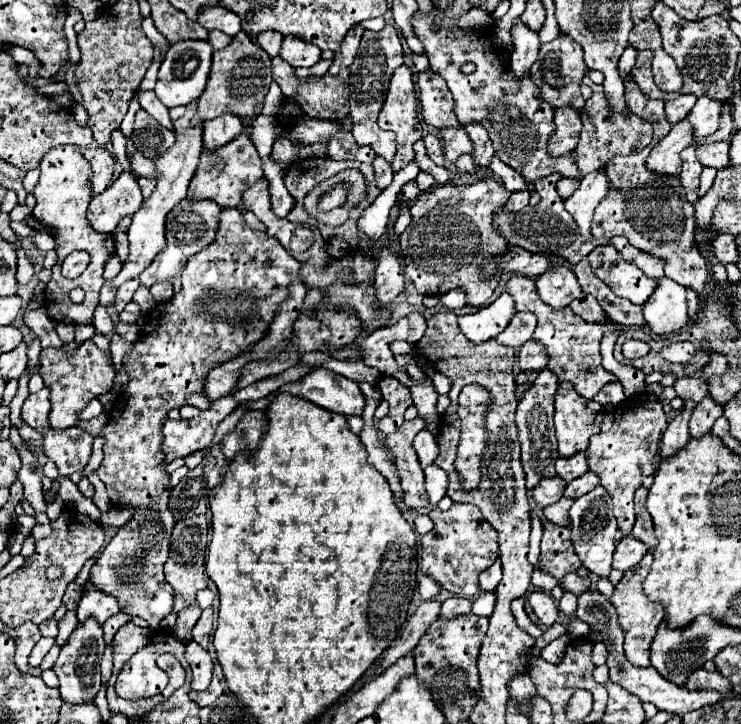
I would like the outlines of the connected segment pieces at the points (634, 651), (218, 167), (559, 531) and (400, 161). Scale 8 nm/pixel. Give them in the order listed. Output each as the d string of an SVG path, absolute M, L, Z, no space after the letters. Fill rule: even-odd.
M648 551L642 561L624 573L624 577L620 579L620 583L614 587L614 593L610 597L612 605L616 607L616 613L618 613L618 621L624 629L624 651L626 651L626 659L638 667L648 667L650 665L650 645L654 641L654 635L658 631L658 625L662 623L664 615L662 615L662 607L660 605L654 605L648 601L648 597L642 593L642 583L650 571L650 565L652 565L652 553Z
M240 133L234 141L214 149L214 151L208 151L206 147L202 149L200 165L198 165L198 169L196 169L196 173L194 173L192 181L190 181L188 195L190 195L190 199L194 203L202 201L202 199L212 199L220 207L232 209L232 207L240 205L242 193L250 185L254 185L260 177L264 177L264 173L260 171L260 155L258 155L256 147L252 145L252 141L248 139L248 135Z
M546 521L542 535L540 567L560 581L566 573L578 571L580 565L582 563L578 561L574 545L570 541L570 529Z
M400 65L394 71L394 75L392 75L392 81L390 81L390 87L388 87L388 95L386 95L386 103L382 107L378 123L380 123L382 129L388 129L388 131L396 133L396 145L398 145L398 149L396 149L396 157L392 161L392 169L396 173L408 161L414 159L414 147L412 145L418 139L422 139L422 125L420 125L420 119L418 119L418 103L416 103L416 91L414 91L414 81L412 81L412 71L406 65Z

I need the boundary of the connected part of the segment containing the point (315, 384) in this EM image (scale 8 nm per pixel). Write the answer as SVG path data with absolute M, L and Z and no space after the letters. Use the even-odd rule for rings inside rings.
M316 367L310 373L306 373L302 379L298 379L294 383L284 383L278 391L270 393L270 395L254 401L254 403L246 401L244 405L248 409L266 409L266 405L270 405L270 401L274 401L274 397L278 397L280 393L290 393L294 397L306 399L306 401L316 403L316 405L320 405L320 407L324 407L324 409L328 409L332 413L342 413L342 415L362 415L362 409L364 409L364 403L366 403L366 399L364 399L364 395L362 395L356 381L352 381L352 379L348 379L344 375L338 375L334 371L328 371L324 367Z

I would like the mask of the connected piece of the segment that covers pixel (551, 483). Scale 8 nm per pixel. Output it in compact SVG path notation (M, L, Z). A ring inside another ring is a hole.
M552 477L552 479L540 481L534 487L532 497L534 497L534 501L536 501L538 507L548 507L548 505L560 501L560 497L564 493L564 487L566 487L566 483L560 477Z

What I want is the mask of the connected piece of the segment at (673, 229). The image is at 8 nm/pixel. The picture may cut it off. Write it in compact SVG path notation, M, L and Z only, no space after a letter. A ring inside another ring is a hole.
M626 81L626 103L632 113L650 121L654 127L652 143L636 155L628 157L614 157L606 163L610 191L594 211L592 219L592 235L594 237L616 237L624 235L630 239L630 245L636 249L662 259L666 277L678 281L684 287L692 287L698 293L704 289L708 281L708 263L696 247L694 235L694 207L686 201L682 191L682 183L678 177L658 177L646 169L646 157L650 155L652 147L670 131L670 121L664 115L664 101L654 101L642 95L634 81Z

